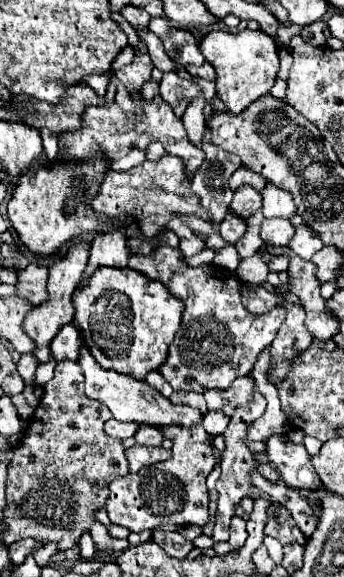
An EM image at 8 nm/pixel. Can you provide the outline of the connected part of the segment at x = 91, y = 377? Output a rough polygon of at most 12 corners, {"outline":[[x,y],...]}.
{"outline":[[80,348],[86,396],[120,422],[202,422],[128,374],[104,370]]}

